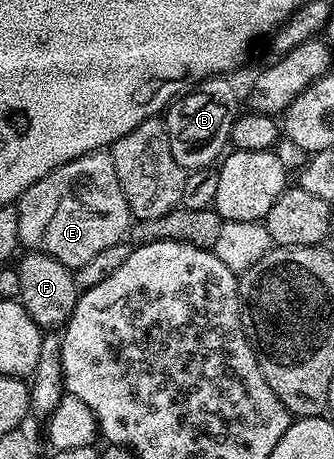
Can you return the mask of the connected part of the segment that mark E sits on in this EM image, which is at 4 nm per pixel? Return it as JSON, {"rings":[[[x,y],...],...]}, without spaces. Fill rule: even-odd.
{"rings":[[[109,149],[93,150],[76,160],[68,160],[68,164],[60,164],[60,168],[48,172],[48,176],[36,180],[32,188],[25,190],[16,205],[20,216],[21,245],[27,251],[35,250],[52,256],[71,268],[88,264],[88,260],[104,252],[104,248],[112,248],[112,244],[123,241],[132,225],[128,200],[124,200],[124,188],[120,188],[120,180],[116,180],[116,164]]]}

